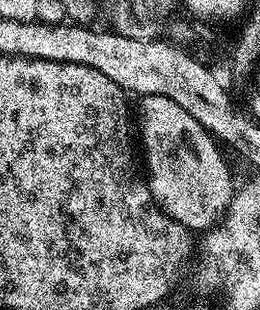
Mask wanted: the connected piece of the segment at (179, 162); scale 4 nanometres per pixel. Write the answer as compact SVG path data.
M148 96L141 102L146 180L156 205L186 226L189 232L204 233L215 228L219 224L217 222L225 218L236 190L236 183L233 183L230 169L220 151L221 146L172 99Z

